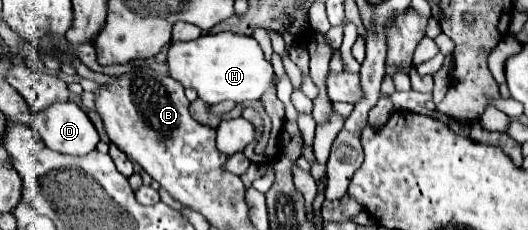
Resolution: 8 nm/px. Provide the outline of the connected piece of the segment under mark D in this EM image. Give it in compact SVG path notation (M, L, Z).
M57 101L45 111L35 113L31 127L49 149L65 155L87 155L99 143L99 133L91 119L73 101Z

